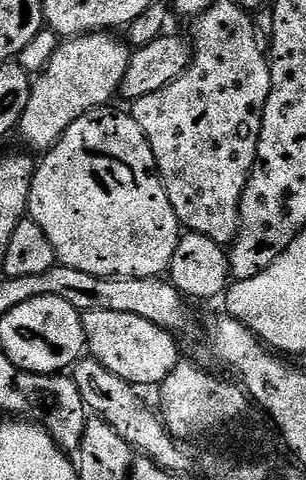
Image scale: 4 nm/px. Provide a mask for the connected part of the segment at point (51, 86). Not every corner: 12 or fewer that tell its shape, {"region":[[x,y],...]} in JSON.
{"region":[[66,38],[30,85],[16,132],[35,153],[115,99],[131,45]]}

